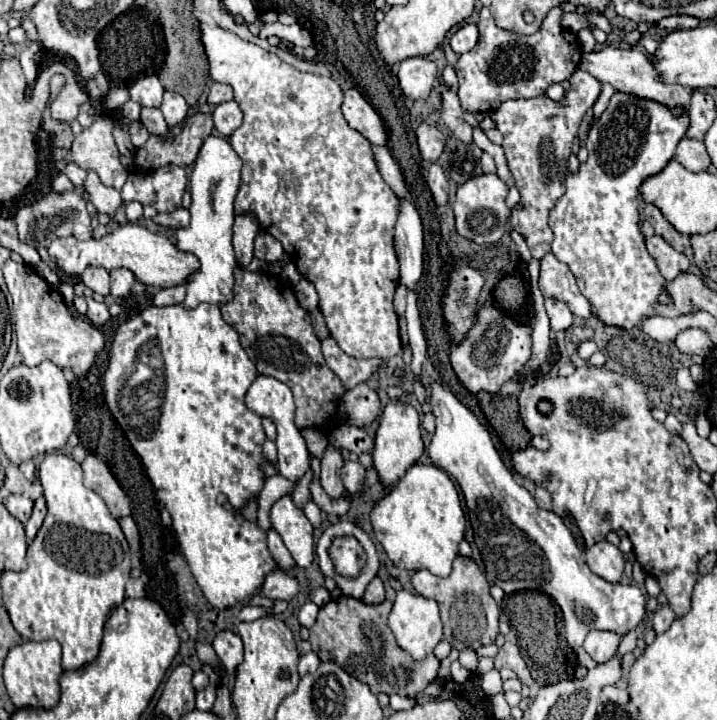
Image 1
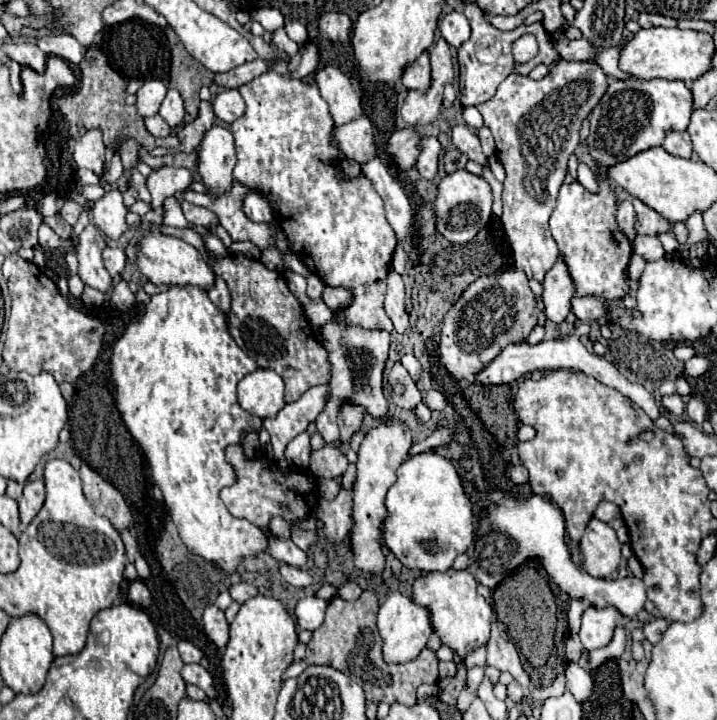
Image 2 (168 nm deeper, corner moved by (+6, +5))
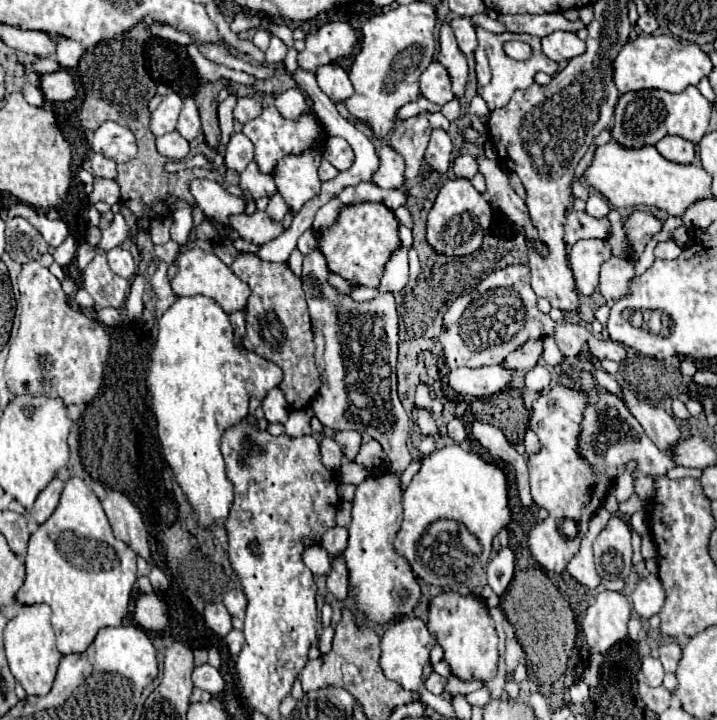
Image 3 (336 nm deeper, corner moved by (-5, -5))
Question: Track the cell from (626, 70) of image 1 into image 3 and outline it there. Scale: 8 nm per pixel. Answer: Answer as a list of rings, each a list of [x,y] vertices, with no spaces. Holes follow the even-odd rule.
[[[552,32],[542,38],[542,52],[554,60],[564,62],[584,52],[584,42],[574,32]]]

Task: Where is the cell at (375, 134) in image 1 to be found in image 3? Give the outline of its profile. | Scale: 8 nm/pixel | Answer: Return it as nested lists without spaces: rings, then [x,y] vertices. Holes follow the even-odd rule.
[[[326,64],[316,68],[316,80],[322,92],[328,94],[332,102],[344,102],[344,98],[354,94],[348,74],[338,64]]]

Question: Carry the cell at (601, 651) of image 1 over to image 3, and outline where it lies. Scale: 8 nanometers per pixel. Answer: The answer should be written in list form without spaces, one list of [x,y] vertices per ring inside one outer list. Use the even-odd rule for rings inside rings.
[[[602,590],[596,594],[596,600],[592,606],[588,606],[586,616],[582,620],[582,630],[586,636],[586,642],[590,646],[592,652],[600,652],[606,654],[616,642],[626,638],[626,624],[630,620],[632,608],[630,602],[626,600],[626,596],[622,592],[612,592],[612,590]]]

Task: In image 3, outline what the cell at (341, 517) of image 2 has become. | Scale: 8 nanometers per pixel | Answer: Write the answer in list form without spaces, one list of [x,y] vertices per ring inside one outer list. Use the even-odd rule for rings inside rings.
[[[342,554],[336,556],[334,566],[332,566],[332,570],[330,570],[326,576],[326,588],[328,588],[328,592],[332,592],[334,598],[340,600],[340,602],[348,596],[348,570],[346,570],[346,566],[344,566]]]

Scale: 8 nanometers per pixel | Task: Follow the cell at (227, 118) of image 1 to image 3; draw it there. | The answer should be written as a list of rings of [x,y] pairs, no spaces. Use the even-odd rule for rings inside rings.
[[[244,96],[244,98],[238,98],[238,104],[234,108],[234,118],[240,120],[242,124],[246,124],[248,120],[256,118],[260,112],[262,112],[262,104],[258,100],[254,100],[254,98]]]

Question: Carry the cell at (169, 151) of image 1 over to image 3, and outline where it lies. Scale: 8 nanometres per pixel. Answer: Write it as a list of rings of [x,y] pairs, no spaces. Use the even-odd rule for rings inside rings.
[[[232,92],[220,106],[218,106],[218,118],[220,118],[220,130],[222,130],[222,144],[218,148],[218,152],[222,154],[228,140],[230,140],[230,134],[232,134],[232,122],[234,122],[234,116],[232,116],[232,110],[236,106],[236,100],[238,96]]]

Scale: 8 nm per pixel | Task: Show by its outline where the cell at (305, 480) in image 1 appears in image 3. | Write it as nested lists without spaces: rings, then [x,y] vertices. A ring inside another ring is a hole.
[[[346,430],[346,432],[336,432],[336,442],[342,448],[344,456],[348,460],[354,460],[358,450],[360,450],[360,434],[356,430]]]

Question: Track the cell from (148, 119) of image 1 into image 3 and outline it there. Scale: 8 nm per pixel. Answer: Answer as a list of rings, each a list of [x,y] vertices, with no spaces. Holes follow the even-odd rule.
[[[168,132],[156,138],[156,146],[162,156],[172,160],[184,160],[184,156],[190,152],[190,144],[178,132]]]

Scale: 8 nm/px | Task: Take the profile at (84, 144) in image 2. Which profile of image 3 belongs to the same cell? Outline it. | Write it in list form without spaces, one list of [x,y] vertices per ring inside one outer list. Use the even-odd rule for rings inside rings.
[[[96,154],[92,158],[92,174],[114,180],[116,178],[116,162],[110,158],[104,158],[102,154]]]

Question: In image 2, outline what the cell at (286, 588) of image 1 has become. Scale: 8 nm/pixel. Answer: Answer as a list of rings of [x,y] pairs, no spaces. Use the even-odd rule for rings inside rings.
[[[241,582],[241,584],[231,586],[231,588],[229,588],[229,594],[231,594],[233,600],[237,600],[237,602],[247,602],[249,598],[253,598],[253,596],[259,594],[259,588],[253,586],[253,584],[245,584],[245,582]]]

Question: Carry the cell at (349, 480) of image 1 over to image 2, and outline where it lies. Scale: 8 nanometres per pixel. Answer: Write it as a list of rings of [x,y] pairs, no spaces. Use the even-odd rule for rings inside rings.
[[[323,446],[321,450],[311,454],[311,472],[319,478],[339,478],[347,470],[347,458],[337,448]]]

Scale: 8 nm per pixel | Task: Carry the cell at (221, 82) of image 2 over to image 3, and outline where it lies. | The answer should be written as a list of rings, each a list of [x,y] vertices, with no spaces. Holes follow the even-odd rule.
[[[328,22],[316,34],[306,36],[306,48],[298,54],[300,68],[314,72],[316,66],[350,56],[358,44],[354,28],[346,22]]]

